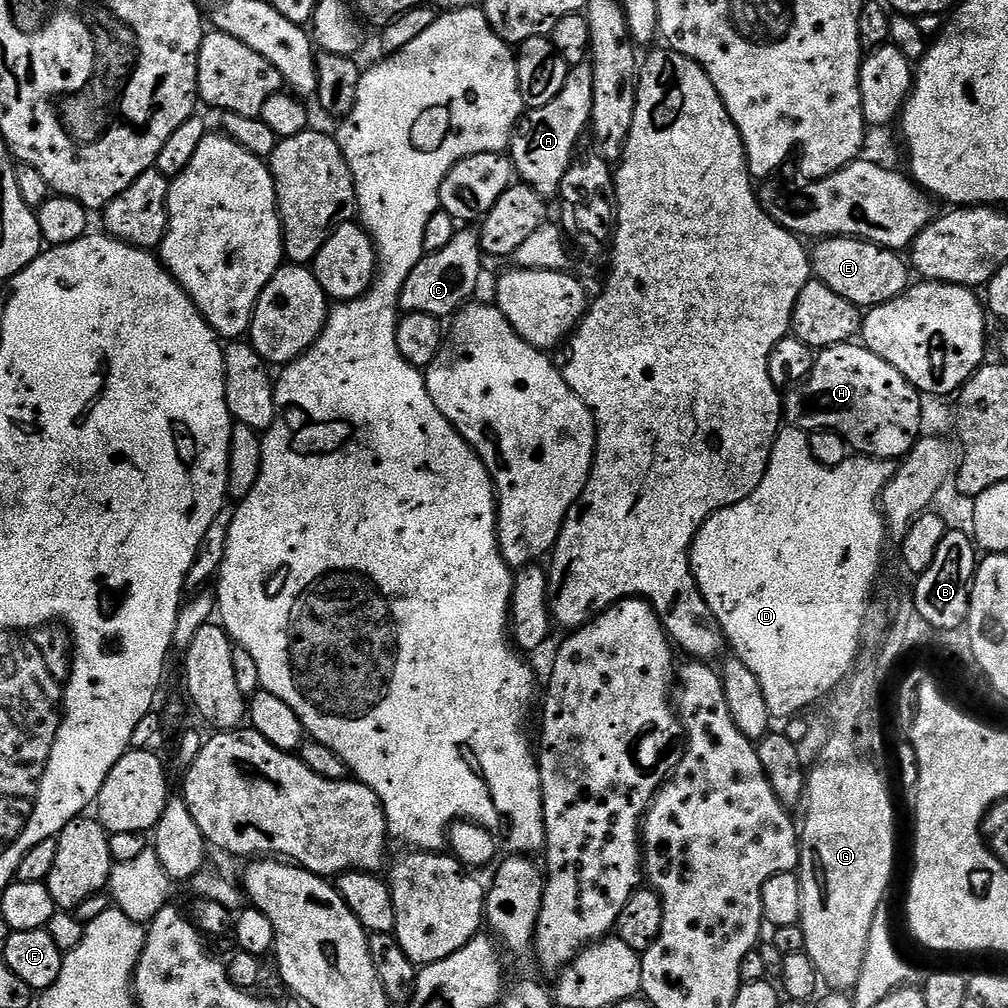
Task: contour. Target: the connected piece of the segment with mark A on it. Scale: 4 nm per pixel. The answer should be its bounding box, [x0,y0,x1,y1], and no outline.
[510,66,594,198]

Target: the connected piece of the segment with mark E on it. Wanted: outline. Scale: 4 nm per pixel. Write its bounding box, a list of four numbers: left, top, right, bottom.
[810,236,910,310]

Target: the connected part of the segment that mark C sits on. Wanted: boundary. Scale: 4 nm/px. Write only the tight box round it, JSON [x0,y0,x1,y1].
[400,230,480,318]

